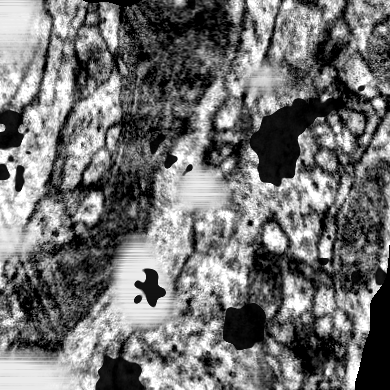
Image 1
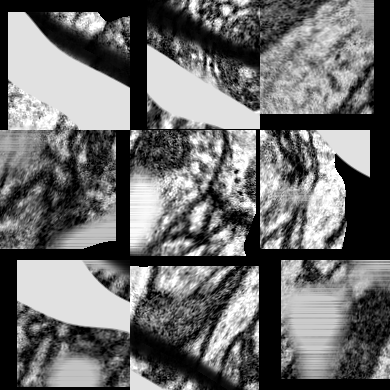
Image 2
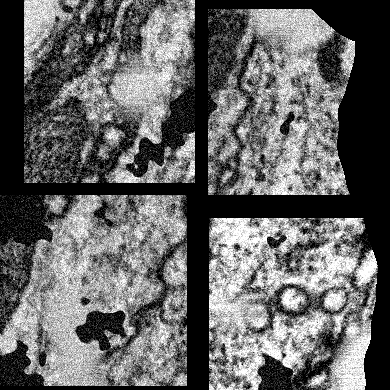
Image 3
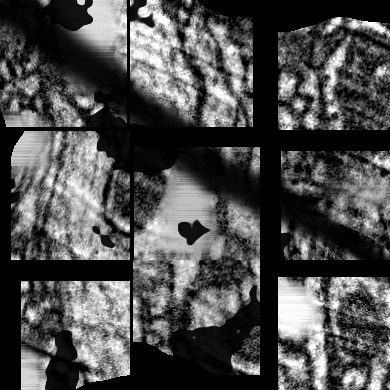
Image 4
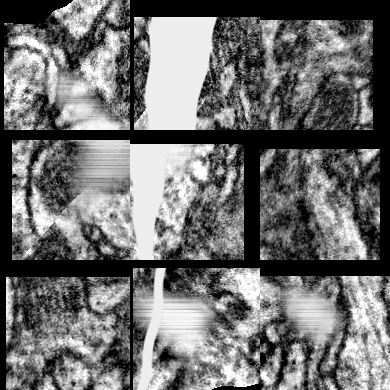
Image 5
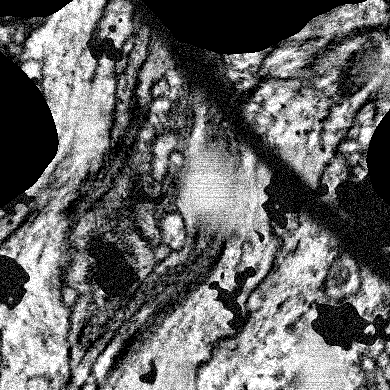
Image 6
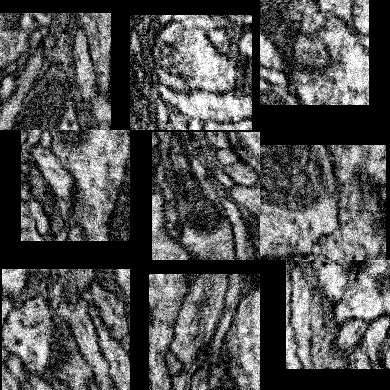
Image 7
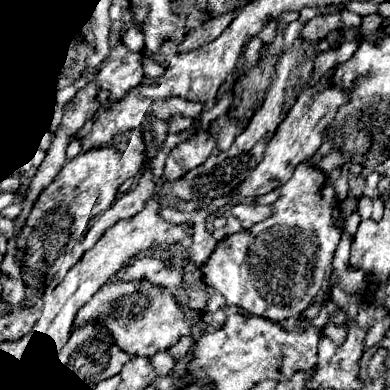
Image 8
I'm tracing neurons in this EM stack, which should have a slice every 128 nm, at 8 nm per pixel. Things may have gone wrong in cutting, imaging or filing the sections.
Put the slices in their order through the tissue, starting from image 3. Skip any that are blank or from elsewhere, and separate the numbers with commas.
3, 6, 1, 2, 4, 8, 7, 5

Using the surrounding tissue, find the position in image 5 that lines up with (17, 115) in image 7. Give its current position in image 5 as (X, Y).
(353, 82)

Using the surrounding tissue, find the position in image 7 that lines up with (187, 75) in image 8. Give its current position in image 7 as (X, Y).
(105, 232)

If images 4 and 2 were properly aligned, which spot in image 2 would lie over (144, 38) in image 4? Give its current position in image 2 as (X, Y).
(302, 84)

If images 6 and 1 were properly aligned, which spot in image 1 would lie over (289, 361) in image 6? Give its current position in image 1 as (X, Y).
(214, 335)

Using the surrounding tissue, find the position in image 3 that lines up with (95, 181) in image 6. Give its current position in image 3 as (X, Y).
(38, 136)

